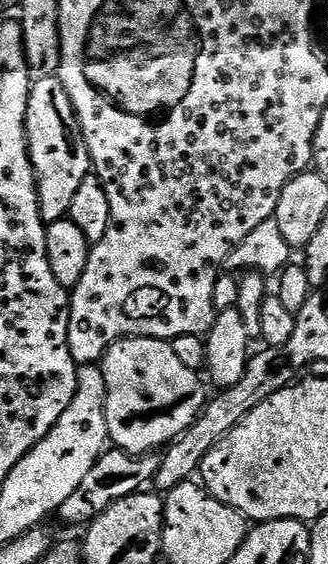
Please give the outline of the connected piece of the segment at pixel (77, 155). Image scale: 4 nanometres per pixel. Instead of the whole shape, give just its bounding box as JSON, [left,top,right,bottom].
[26,77,93,224]

